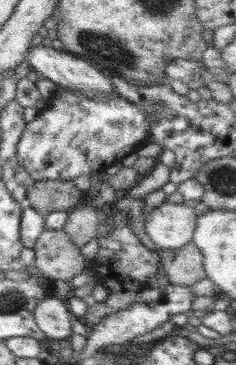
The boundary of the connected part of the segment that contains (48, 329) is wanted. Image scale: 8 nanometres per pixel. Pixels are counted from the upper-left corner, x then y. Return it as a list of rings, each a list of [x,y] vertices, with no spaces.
[[[47,297],[34,308],[34,320],[46,339],[63,341],[72,336],[70,308],[57,297]]]

